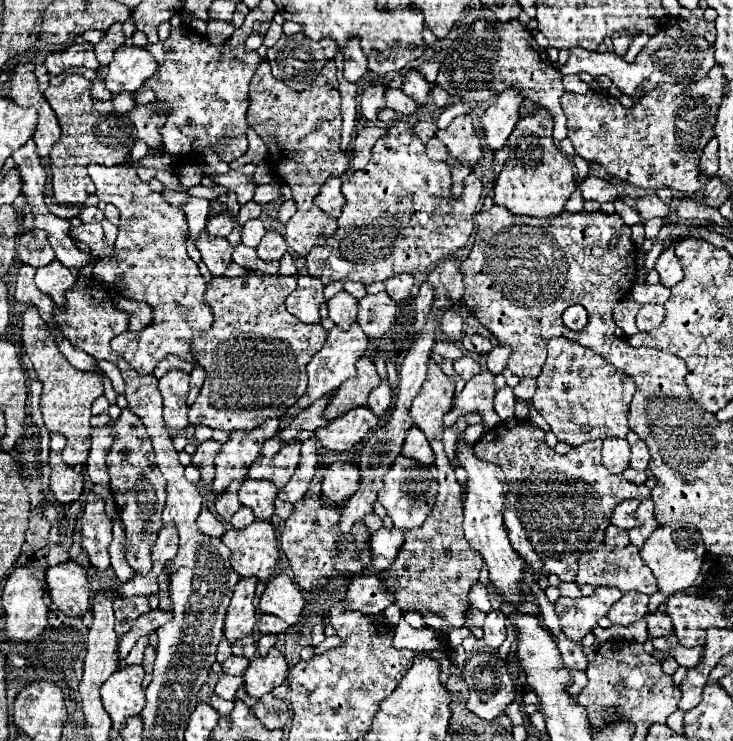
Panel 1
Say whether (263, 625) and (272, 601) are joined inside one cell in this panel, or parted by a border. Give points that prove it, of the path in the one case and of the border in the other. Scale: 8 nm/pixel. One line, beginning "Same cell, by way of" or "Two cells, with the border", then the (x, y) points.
Two cells, with the border (258, 614), (276, 615), (276, 617), (280, 617), (281, 620), (284, 620), (286, 621), (286, 623), (289, 623), (289, 626)

